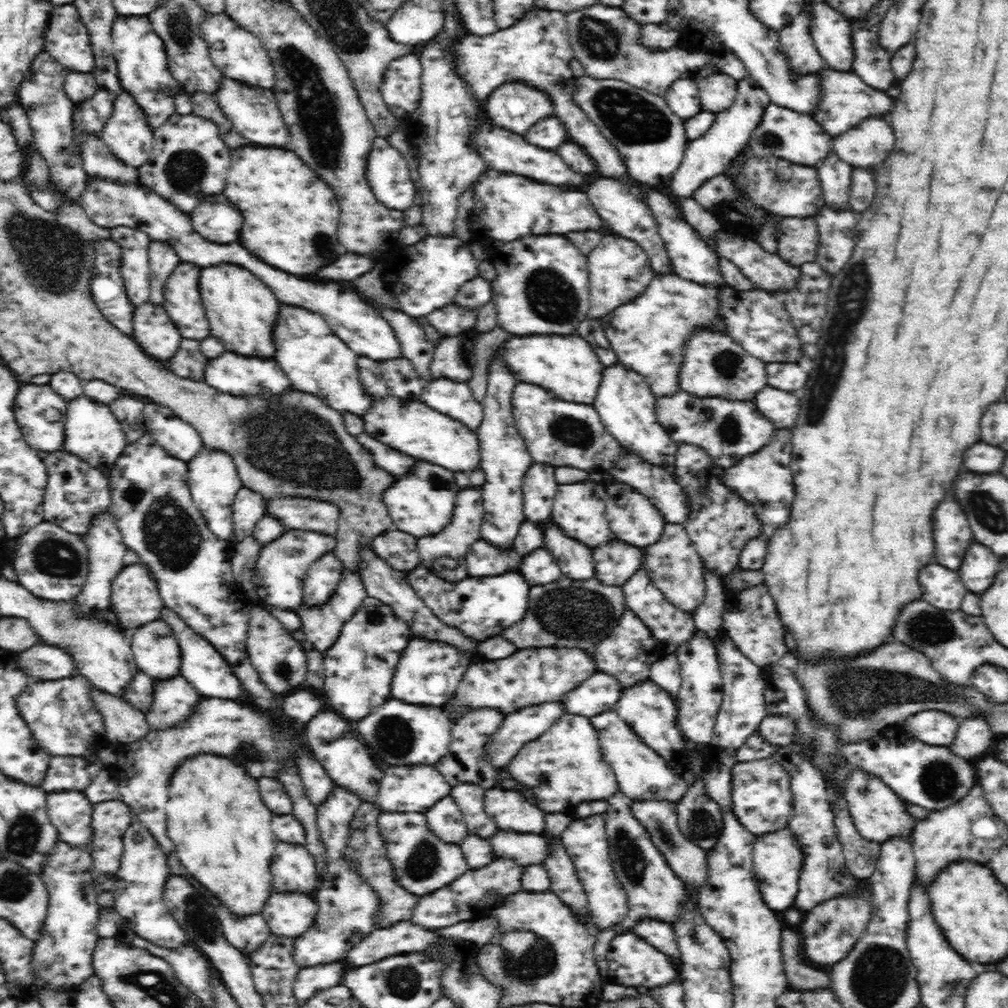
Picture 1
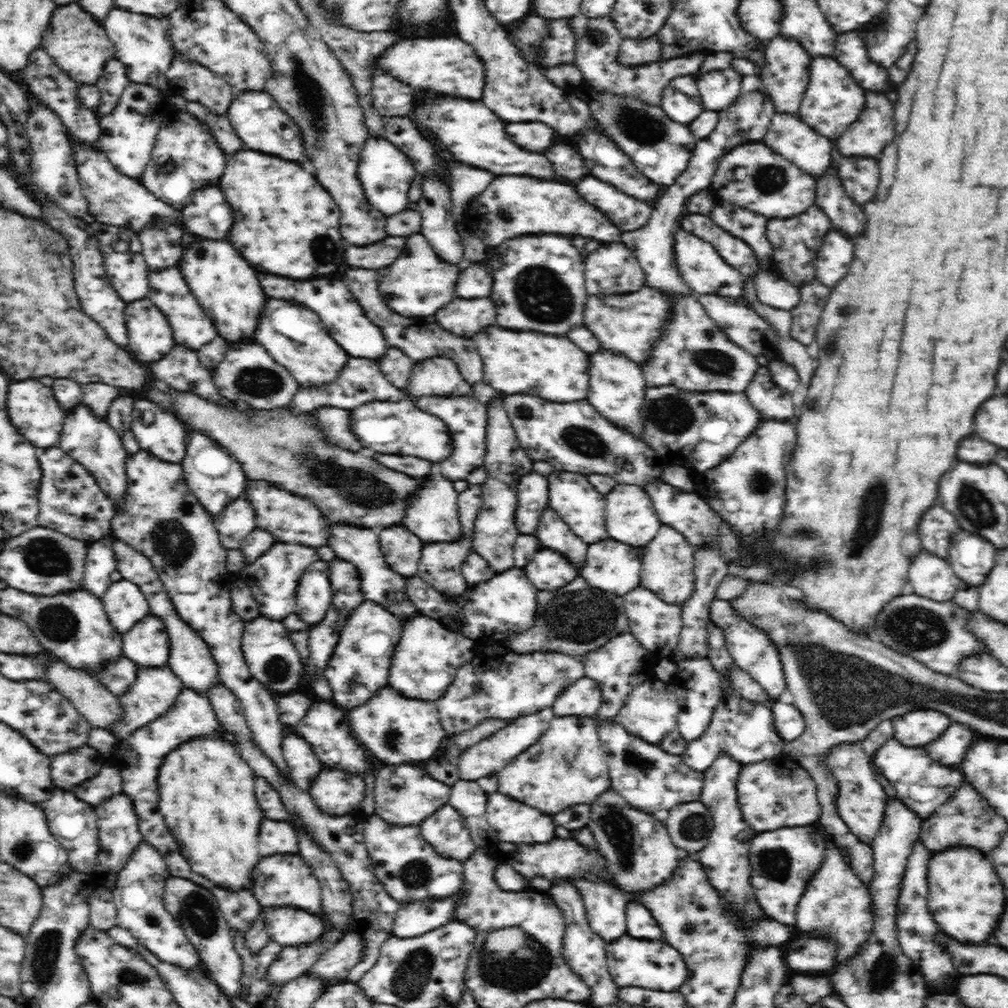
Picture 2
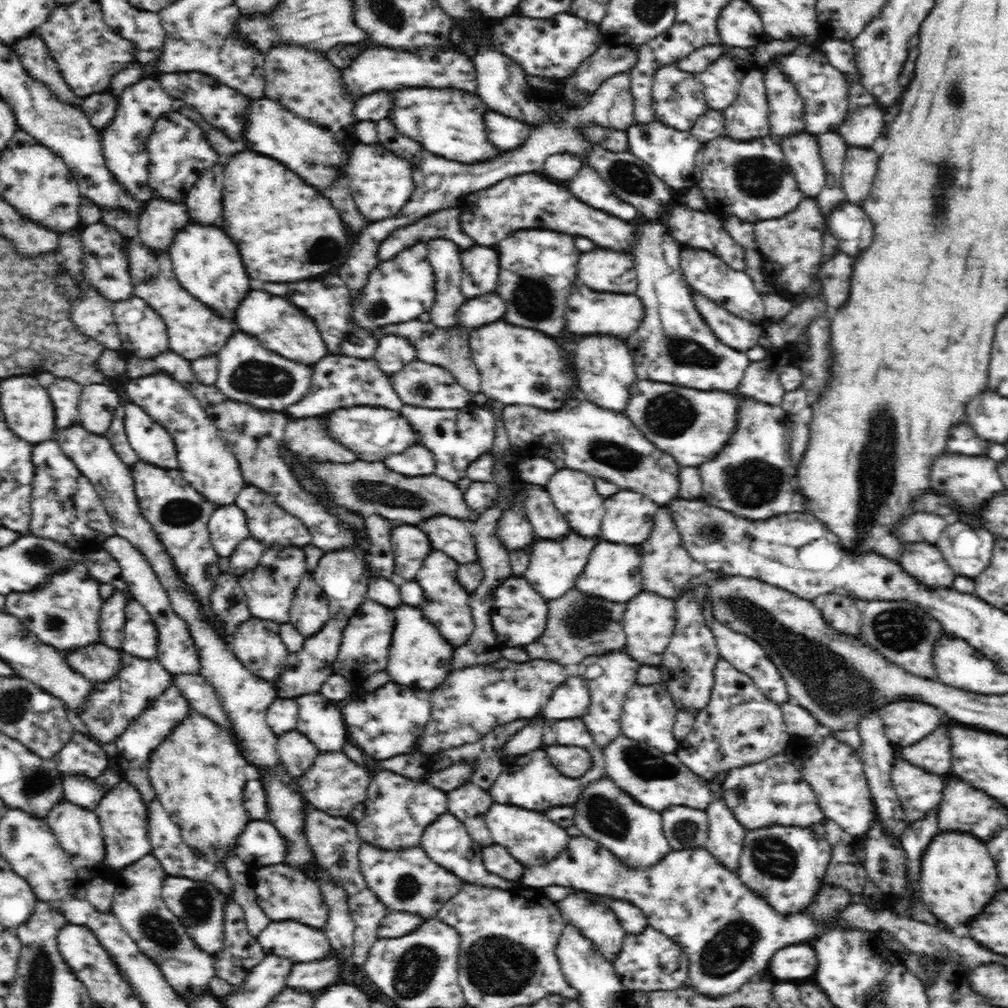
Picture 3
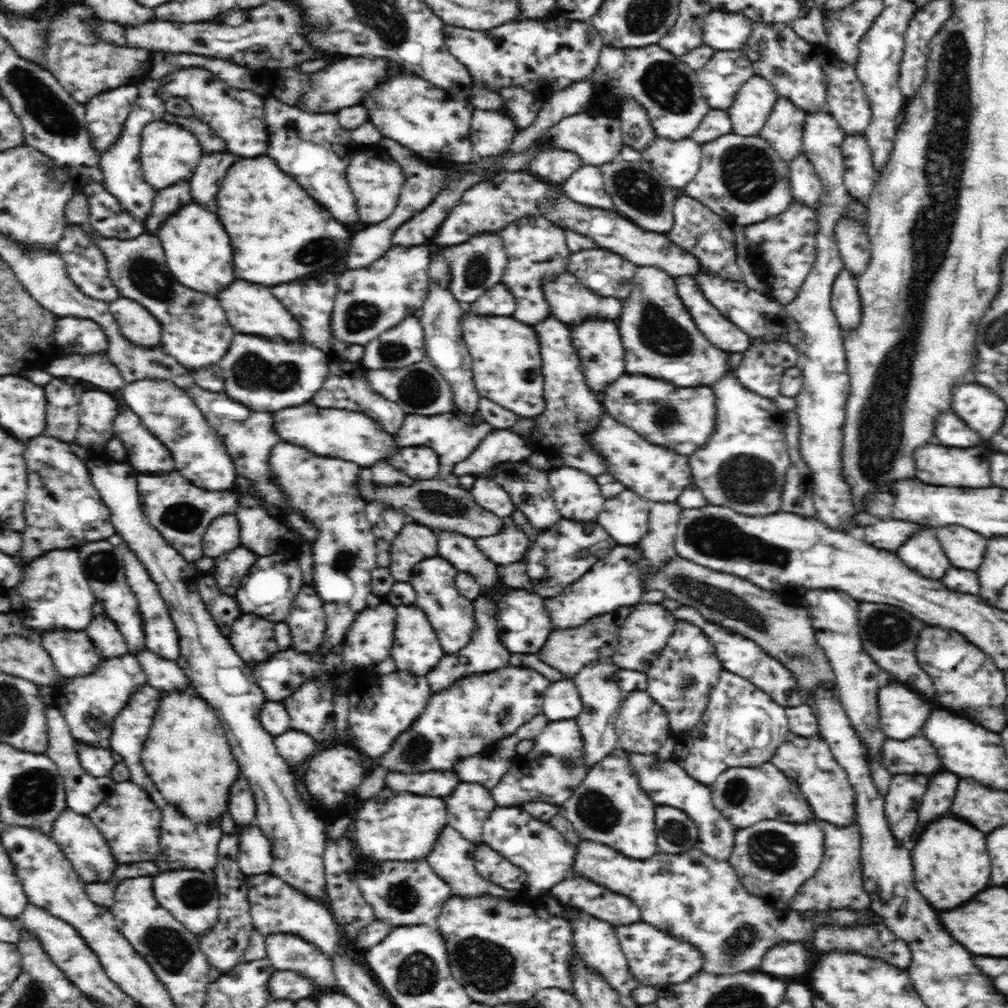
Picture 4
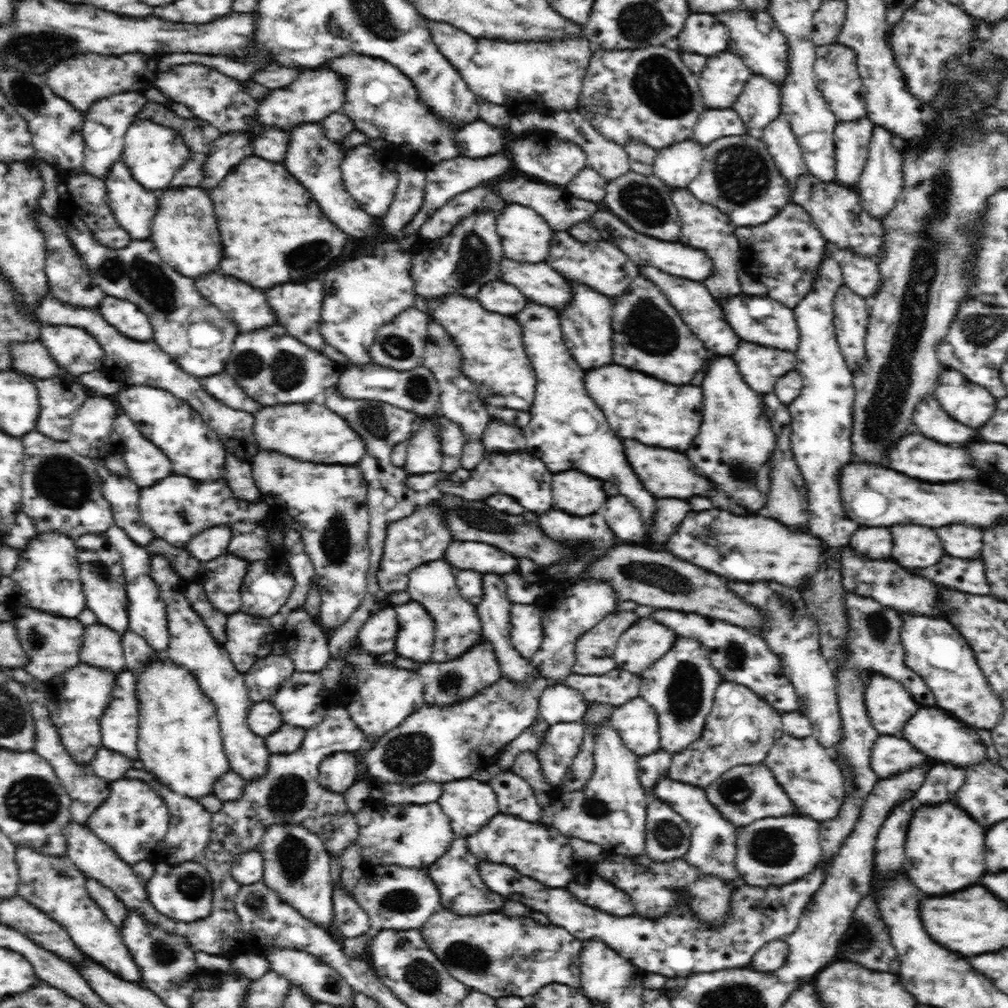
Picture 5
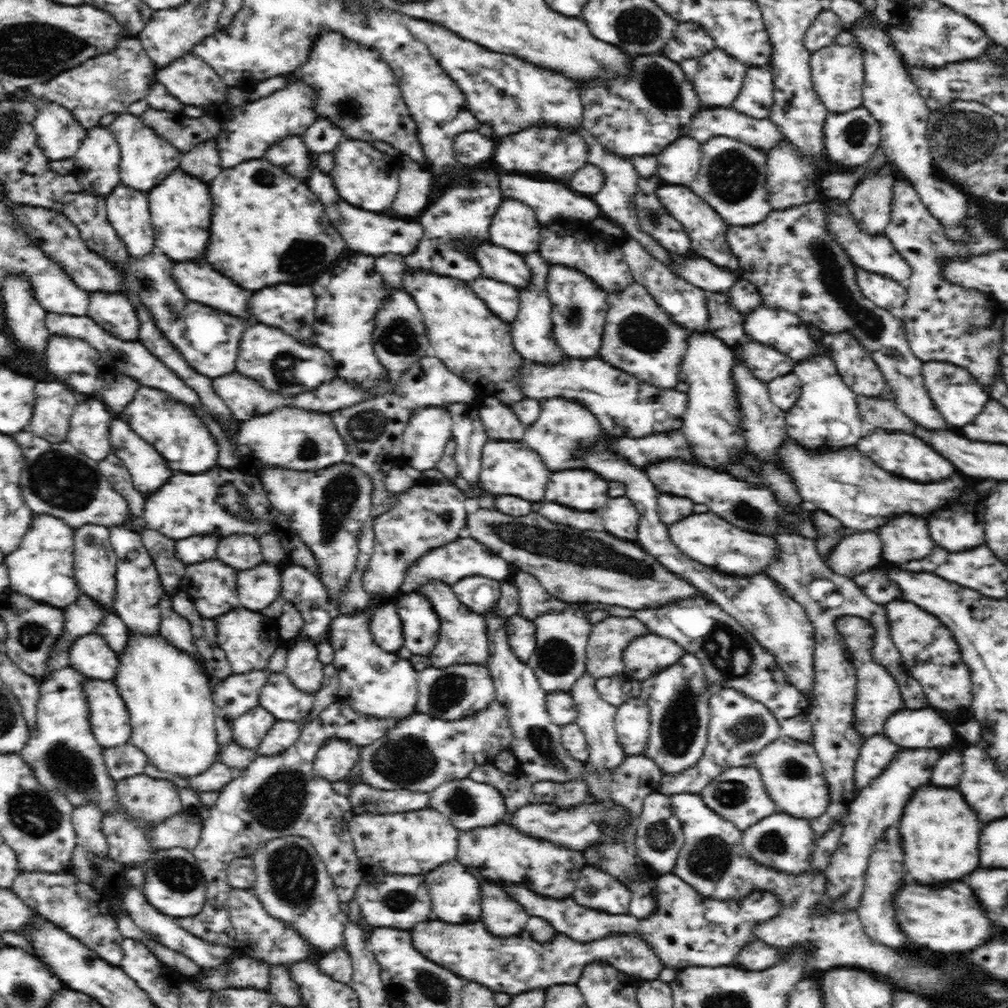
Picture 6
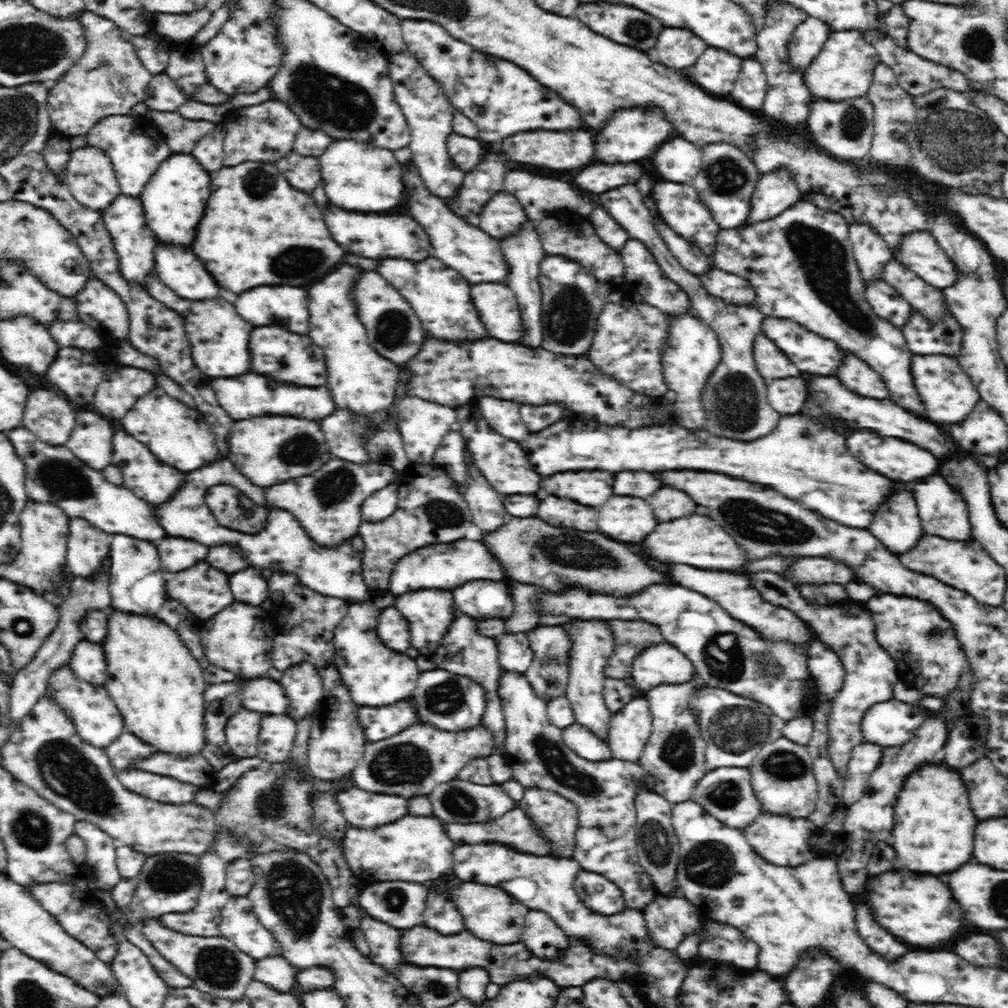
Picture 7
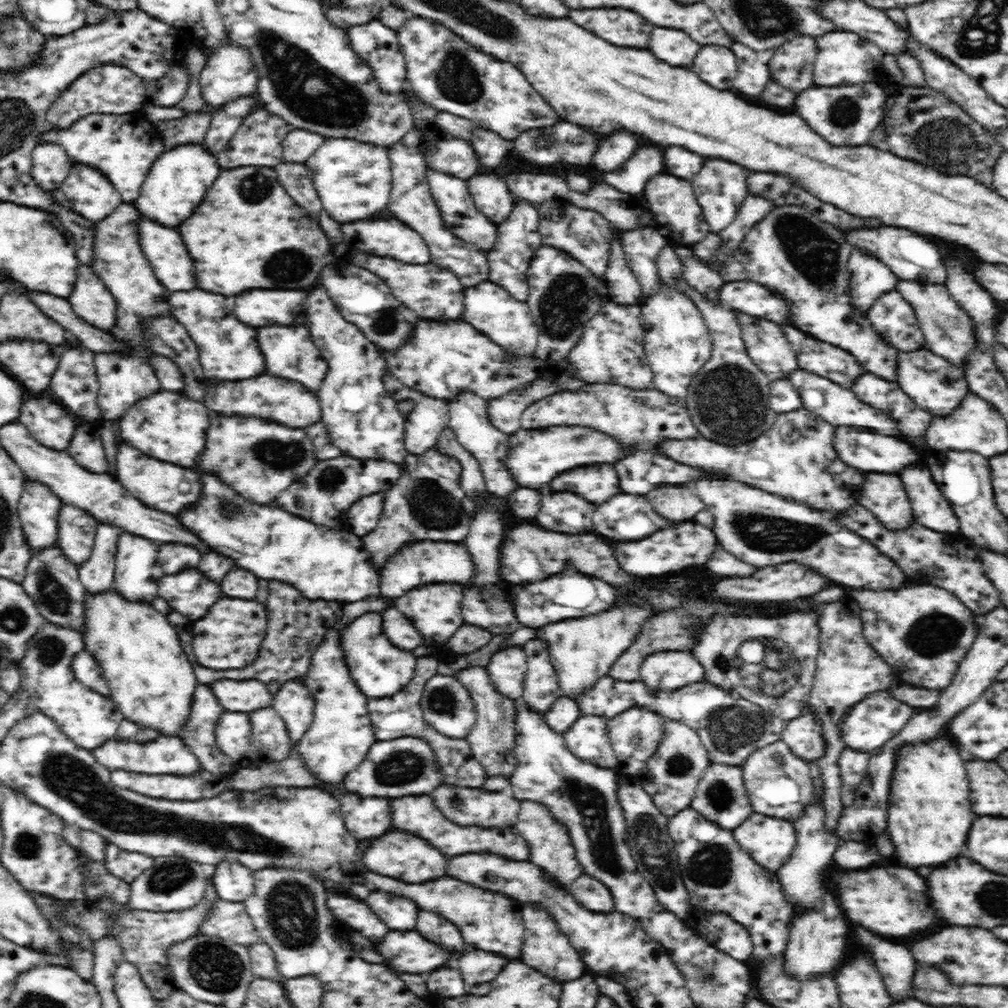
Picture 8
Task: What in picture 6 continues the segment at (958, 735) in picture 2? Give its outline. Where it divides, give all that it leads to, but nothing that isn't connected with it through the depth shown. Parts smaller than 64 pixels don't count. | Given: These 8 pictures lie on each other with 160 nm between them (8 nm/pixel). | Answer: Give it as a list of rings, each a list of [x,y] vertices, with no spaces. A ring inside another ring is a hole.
[[[882,734],[872,736],[863,742],[862,747],[858,750],[858,758],[854,762],[854,789],[856,789],[856,794],[867,787],[872,779],[878,778],[884,772],[899,749],[896,744],[888,740],[886,736],[882,736]]]

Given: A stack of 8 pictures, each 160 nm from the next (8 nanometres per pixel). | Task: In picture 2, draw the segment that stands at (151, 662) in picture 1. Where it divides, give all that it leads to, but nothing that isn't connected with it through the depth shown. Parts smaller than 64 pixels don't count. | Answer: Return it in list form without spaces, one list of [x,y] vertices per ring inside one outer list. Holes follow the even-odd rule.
[[[146,616],[124,634],[122,652],[138,667],[166,666],[170,640],[165,623],[156,616]]]

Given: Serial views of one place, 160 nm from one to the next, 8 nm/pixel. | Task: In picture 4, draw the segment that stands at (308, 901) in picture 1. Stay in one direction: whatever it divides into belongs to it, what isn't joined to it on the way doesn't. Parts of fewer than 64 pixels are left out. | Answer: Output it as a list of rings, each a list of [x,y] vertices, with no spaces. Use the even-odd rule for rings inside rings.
[[[274,933],[265,938],[266,950],[274,970],[296,972],[314,983],[314,990],[325,990],[326,993],[342,993],[339,989],[332,959],[322,953],[314,943],[304,941],[300,935],[290,933]]]

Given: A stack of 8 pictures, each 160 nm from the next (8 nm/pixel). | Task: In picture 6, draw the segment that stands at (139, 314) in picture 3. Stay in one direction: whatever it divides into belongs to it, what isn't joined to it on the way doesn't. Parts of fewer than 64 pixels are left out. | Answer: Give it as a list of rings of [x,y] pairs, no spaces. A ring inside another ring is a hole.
[[[100,290],[90,292],[86,315],[116,338],[122,338],[126,342],[136,341],[138,338],[140,323],[137,311],[130,299],[122,293]]]

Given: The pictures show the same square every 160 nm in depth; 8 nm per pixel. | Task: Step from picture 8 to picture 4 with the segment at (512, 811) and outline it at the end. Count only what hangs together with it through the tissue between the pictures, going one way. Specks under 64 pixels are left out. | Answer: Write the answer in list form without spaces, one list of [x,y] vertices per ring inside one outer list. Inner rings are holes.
[[[459,782],[444,798],[448,813],[448,825],[454,827],[464,838],[480,844],[482,826],[497,802],[491,789],[478,783]]]

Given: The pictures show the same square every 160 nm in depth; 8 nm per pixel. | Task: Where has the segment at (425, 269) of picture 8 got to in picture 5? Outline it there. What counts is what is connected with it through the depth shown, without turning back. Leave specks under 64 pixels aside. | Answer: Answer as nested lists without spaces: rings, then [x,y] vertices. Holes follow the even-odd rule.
[[[426,298],[427,315],[440,323],[460,353],[460,370],[474,381],[478,395],[498,409],[530,411],[536,394],[536,373],[522,346],[522,330],[513,317],[486,314],[474,298]]]

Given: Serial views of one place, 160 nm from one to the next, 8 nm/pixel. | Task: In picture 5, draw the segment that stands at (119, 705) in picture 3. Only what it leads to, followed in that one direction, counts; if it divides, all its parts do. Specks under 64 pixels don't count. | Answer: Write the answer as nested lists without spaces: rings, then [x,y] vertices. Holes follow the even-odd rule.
[[[80,662],[46,683],[48,717],[56,727],[66,753],[78,765],[90,765],[96,751],[103,748],[100,720],[113,698],[113,683],[117,676],[115,672],[99,670]]]

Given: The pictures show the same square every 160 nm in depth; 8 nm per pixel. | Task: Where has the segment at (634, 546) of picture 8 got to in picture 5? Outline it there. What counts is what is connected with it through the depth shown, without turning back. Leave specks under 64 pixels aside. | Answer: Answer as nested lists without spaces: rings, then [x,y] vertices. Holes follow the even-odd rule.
[[[716,507],[704,512],[688,512],[666,547],[679,559],[725,579],[736,582],[773,580],[789,587],[813,576],[825,561],[825,546],[809,530],[790,530],[763,513],[744,516]]]

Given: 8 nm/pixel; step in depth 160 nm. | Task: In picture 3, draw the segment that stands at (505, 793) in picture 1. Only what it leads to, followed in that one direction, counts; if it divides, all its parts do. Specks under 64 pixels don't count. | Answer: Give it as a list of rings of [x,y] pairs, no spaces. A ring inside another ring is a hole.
[[[492,803],[486,811],[487,827],[492,840],[508,849],[508,853],[518,862],[550,862],[551,860],[534,860],[534,858],[554,858],[567,846],[571,836],[564,827],[552,822],[544,813],[516,805]]]

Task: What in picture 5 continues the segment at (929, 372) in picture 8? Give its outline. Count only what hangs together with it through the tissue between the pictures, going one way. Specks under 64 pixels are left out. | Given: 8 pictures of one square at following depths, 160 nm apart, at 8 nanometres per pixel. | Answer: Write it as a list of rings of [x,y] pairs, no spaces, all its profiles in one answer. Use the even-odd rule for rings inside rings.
[[[944,368],[934,392],[938,392],[936,400],[952,419],[972,428],[986,424],[996,408],[996,398],[990,391],[970,382],[957,369]]]

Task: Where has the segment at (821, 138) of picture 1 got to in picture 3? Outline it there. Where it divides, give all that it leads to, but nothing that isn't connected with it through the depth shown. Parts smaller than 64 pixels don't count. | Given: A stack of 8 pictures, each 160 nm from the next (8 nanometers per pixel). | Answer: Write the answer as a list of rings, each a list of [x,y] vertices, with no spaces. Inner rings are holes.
[[[795,134],[778,142],[784,160],[794,171],[799,190],[816,198],[825,186],[825,170],[815,135]]]

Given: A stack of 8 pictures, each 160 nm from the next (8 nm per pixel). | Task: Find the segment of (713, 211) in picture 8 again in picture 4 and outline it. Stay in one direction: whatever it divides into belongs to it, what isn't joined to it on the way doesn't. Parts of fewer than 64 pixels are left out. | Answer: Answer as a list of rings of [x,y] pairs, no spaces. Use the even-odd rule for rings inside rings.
[[[726,134],[701,146],[702,161],[684,193],[741,227],[784,213],[794,201],[788,165],[761,137]]]

